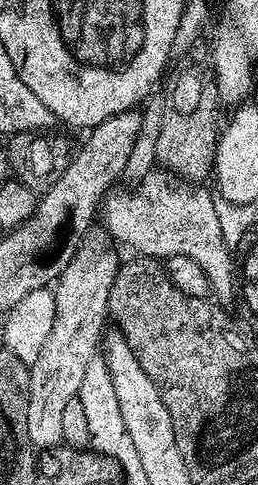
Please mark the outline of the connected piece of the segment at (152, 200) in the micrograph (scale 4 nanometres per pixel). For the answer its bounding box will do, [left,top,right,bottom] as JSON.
[104,167,236,298]

